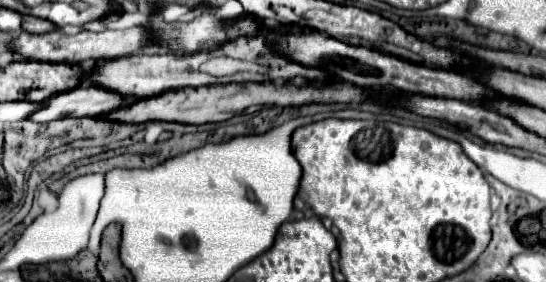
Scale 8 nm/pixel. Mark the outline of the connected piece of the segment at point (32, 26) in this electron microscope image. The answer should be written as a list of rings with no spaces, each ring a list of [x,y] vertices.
[[[30,16],[22,18],[22,30],[26,30],[26,32],[42,34],[42,32],[54,32],[56,28],[58,26],[52,26],[52,22],[46,22],[44,18],[30,18]]]

